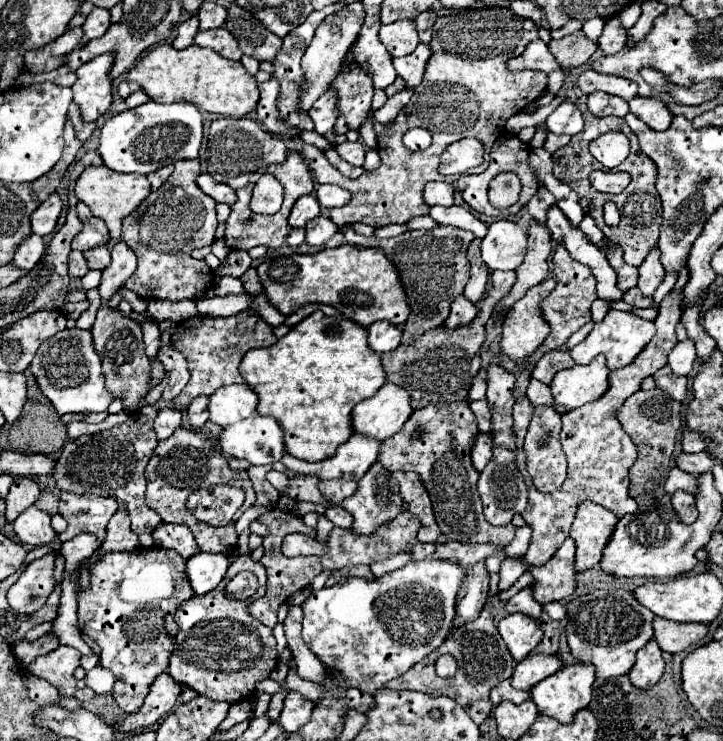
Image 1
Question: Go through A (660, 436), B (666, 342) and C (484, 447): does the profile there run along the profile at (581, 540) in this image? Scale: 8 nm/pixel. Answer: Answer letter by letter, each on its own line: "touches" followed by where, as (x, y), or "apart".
A: apart
B: touches (592, 502)
C: apart

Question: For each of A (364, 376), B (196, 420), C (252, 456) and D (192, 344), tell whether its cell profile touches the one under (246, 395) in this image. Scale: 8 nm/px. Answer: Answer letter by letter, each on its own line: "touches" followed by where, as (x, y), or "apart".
A: touches (254, 394)
B: touches (207, 408)
C: touches (238, 420)
D: touches (226, 384)

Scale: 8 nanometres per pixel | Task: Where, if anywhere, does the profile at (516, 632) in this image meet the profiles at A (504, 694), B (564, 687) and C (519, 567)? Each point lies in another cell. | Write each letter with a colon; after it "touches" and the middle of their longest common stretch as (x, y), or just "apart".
A: apart
B: apart
C: apart

